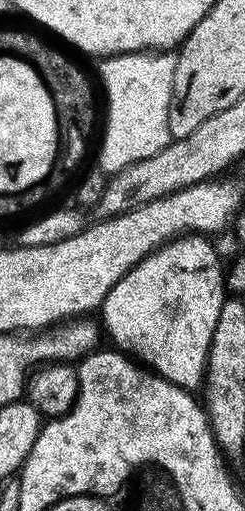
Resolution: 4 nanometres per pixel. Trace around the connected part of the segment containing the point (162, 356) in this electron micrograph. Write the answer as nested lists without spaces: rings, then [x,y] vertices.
[[[198,233],[166,242],[137,263],[105,296],[101,307],[102,329],[122,353],[190,391],[204,381],[213,328],[225,297],[225,266],[223,270],[211,242]]]

